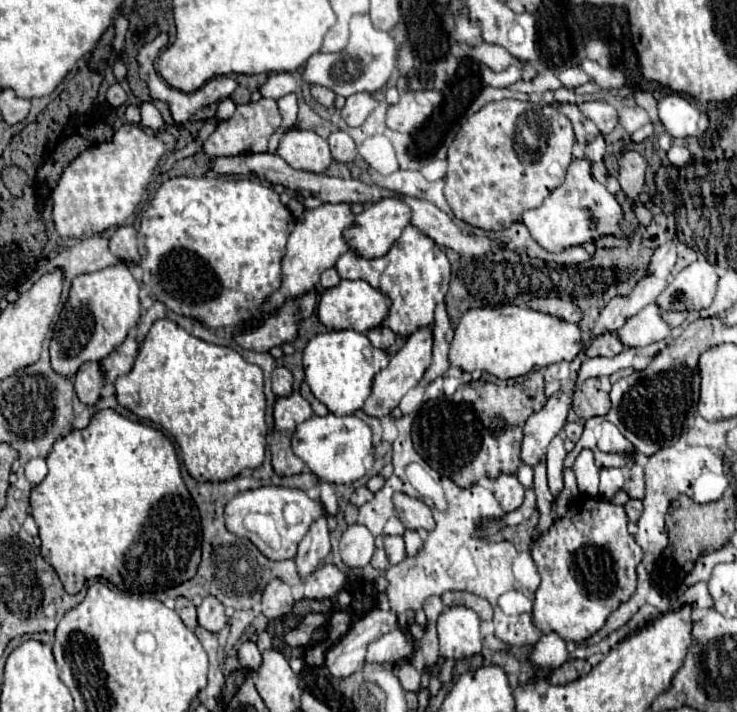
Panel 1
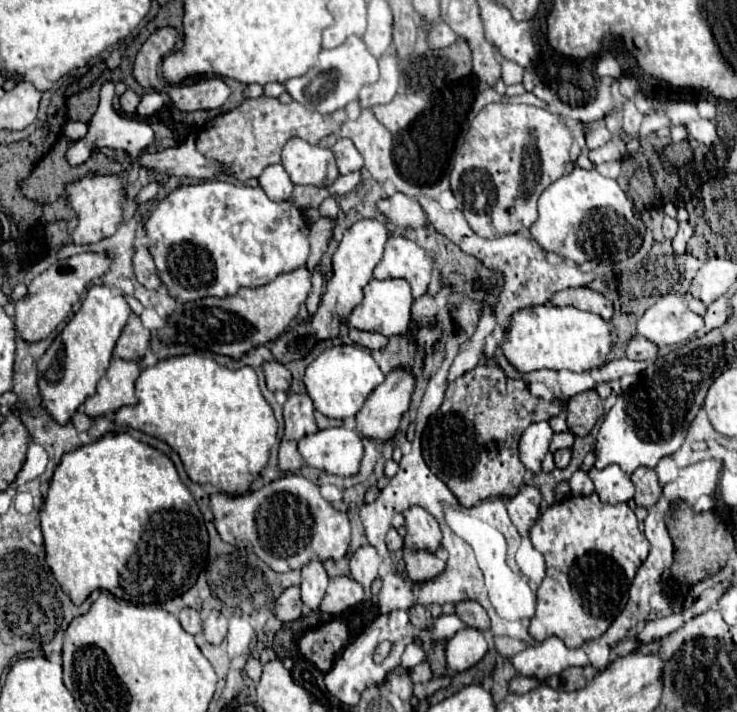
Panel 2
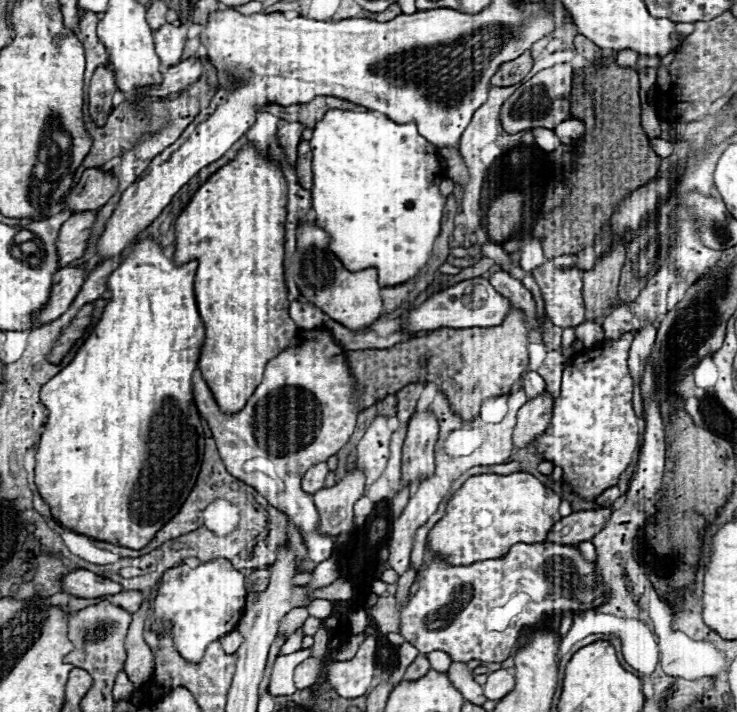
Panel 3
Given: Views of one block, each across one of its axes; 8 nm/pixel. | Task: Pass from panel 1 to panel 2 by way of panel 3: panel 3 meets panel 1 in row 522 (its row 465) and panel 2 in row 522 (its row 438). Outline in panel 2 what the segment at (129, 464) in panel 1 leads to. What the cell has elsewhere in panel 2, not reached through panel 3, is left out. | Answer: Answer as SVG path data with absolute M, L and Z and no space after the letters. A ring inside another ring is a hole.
M108 432L92 444L84 444L60 460L50 480L40 526L46 536L46 562L60 588L78 606L90 592L102 588L132 604L160 604L182 596L198 578L208 556L208 532L204 518L182 484L174 462L154 446L126 432Z

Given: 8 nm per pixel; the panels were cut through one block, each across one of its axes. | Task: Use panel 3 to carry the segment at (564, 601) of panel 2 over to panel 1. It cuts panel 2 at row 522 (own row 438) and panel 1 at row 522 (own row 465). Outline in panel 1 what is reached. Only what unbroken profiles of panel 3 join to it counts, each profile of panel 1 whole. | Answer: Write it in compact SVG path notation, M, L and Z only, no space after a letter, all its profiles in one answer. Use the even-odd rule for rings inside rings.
M586 494L574 498L566 516L532 540L530 552L542 576L532 622L542 634L556 632L576 644L596 634L608 616L634 594L636 566L644 558L642 548L628 532L624 506Z

